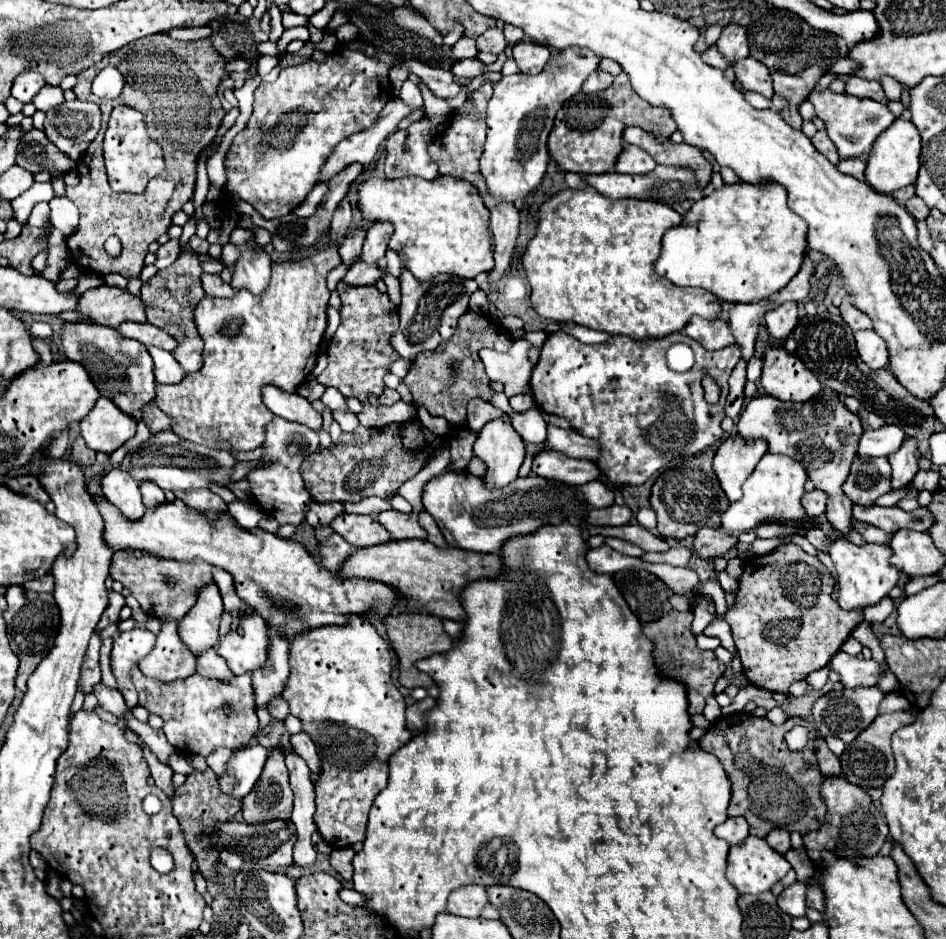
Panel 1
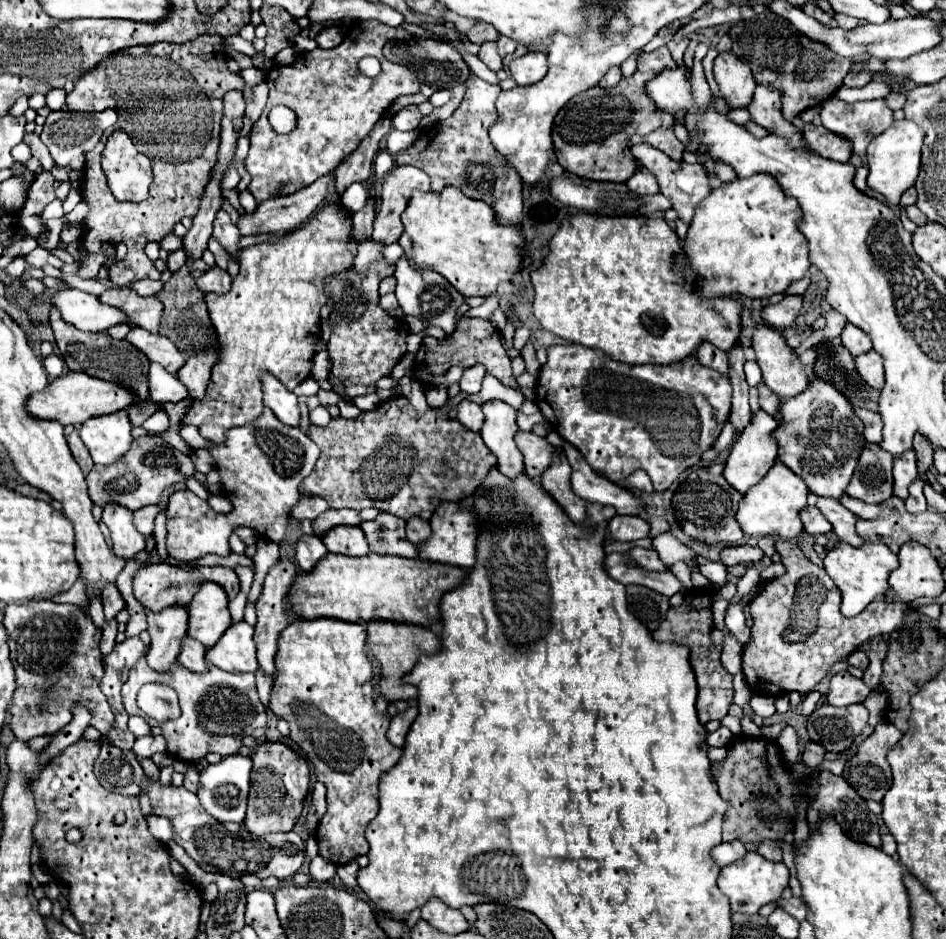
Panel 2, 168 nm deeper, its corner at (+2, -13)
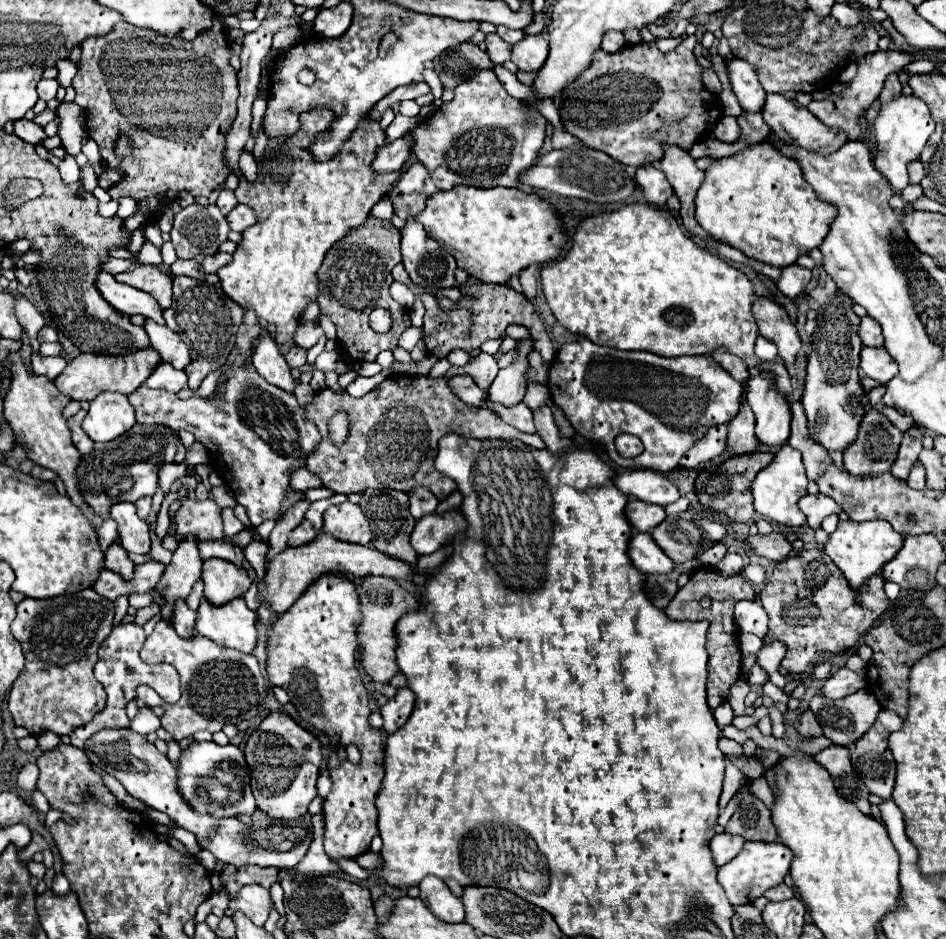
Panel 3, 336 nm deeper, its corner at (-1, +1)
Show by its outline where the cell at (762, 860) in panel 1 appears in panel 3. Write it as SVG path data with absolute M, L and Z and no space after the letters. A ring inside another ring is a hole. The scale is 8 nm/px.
M746 842L742 852L730 860L728 864L718 868L718 882L722 884L732 906L752 904L758 896L762 896L768 888L782 884L784 876L790 870L792 850L780 842Z

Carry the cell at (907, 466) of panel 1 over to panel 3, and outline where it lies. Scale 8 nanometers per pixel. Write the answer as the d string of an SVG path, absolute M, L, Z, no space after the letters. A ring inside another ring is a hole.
M910 428L908 432L904 432L898 458L892 466L892 474L900 480L906 480L908 474L910 474L912 464L918 460L920 450L922 450L922 432L918 428Z

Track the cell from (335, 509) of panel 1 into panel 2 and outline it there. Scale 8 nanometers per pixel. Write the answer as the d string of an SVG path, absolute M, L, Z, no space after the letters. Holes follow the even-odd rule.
M301 496L301 500L297 502L297 506L293 506L291 514L297 520L305 520L305 518L315 520L325 510L329 510L329 504L323 498L317 498L317 496Z

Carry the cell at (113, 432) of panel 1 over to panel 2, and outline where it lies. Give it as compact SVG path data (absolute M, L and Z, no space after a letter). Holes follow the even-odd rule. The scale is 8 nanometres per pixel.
M127 410L89 418L81 426L81 440L95 464L111 464L125 454L133 442Z

